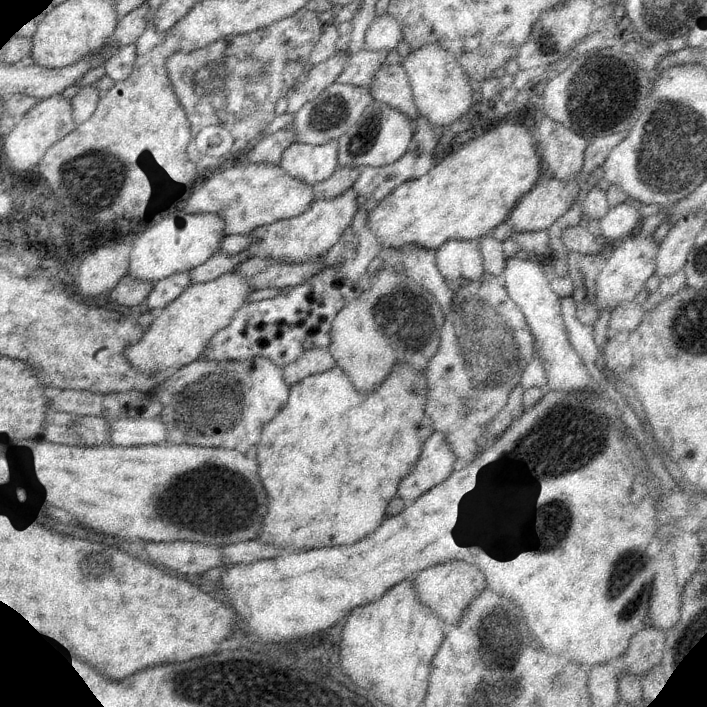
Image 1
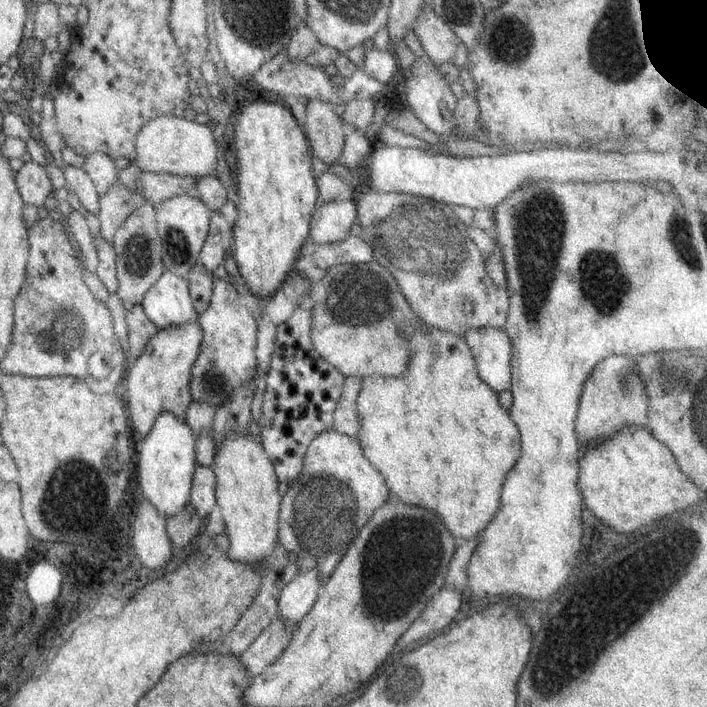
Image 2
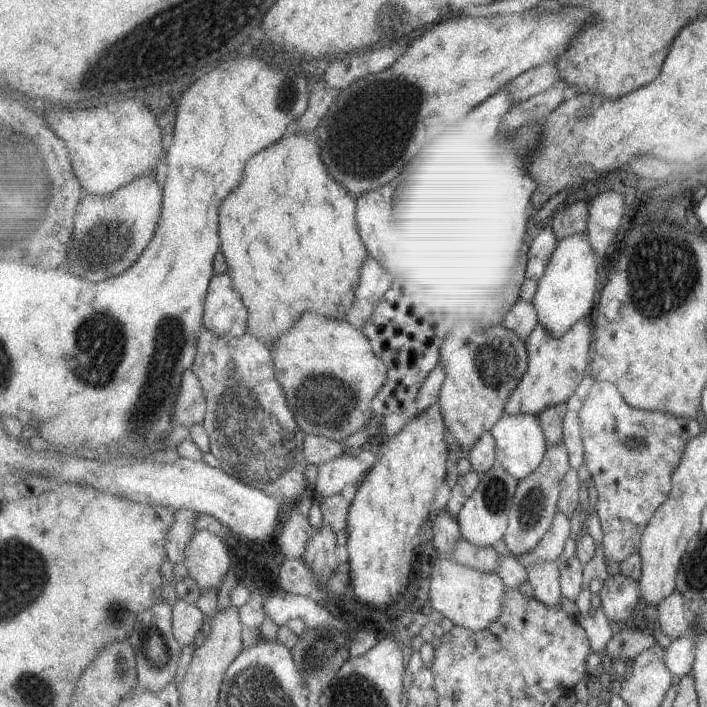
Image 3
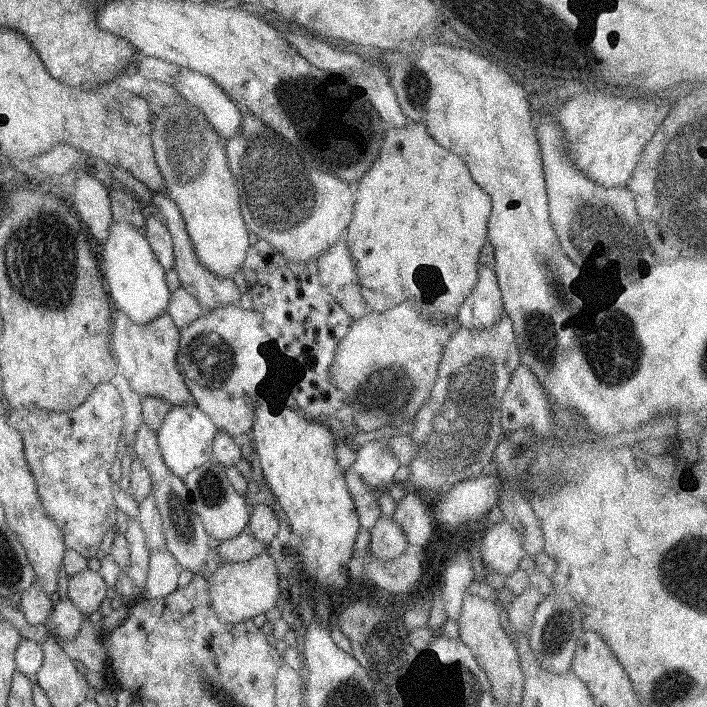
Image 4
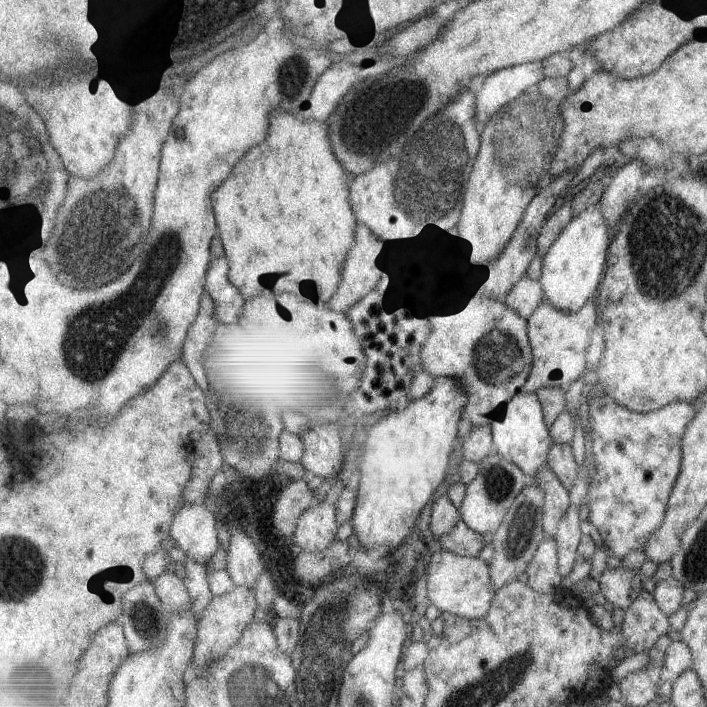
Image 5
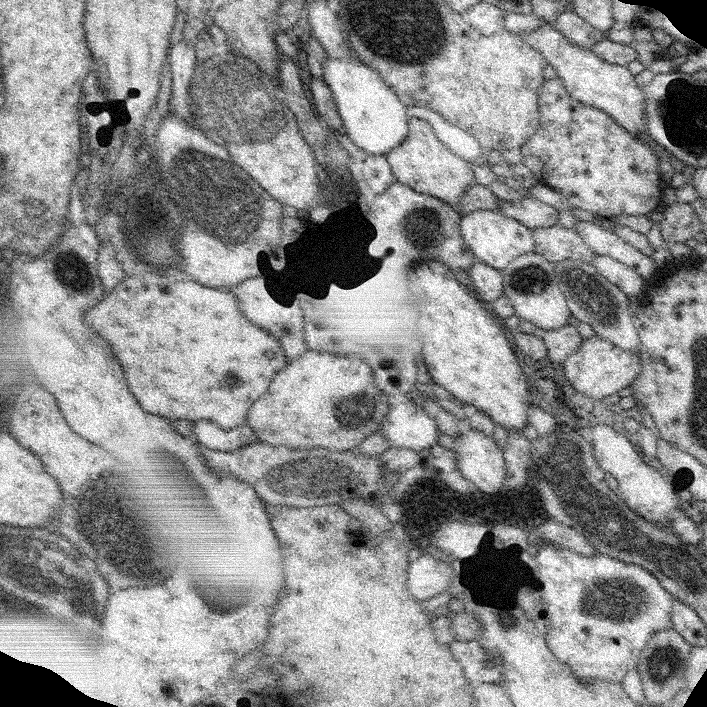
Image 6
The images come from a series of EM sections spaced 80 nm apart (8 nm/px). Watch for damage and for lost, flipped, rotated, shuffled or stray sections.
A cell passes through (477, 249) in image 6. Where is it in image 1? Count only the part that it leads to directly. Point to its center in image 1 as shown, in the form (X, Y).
(308, 162)

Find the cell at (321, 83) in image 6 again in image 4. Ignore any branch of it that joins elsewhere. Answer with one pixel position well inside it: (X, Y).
(158, 238)

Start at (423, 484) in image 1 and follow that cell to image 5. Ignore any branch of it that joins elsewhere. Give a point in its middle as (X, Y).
(230, 304)

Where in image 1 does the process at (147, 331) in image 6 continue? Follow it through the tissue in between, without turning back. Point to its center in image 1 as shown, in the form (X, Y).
(331, 455)

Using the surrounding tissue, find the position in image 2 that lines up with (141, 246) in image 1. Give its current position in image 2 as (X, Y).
(152, 481)

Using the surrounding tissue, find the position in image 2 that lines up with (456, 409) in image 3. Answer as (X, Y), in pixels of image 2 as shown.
(240, 327)

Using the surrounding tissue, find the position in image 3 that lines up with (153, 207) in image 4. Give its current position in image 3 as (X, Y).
(553, 207)

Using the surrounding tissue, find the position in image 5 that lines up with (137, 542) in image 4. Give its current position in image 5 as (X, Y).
(569, 542)

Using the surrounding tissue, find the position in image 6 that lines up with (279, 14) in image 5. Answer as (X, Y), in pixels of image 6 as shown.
(18, 263)

